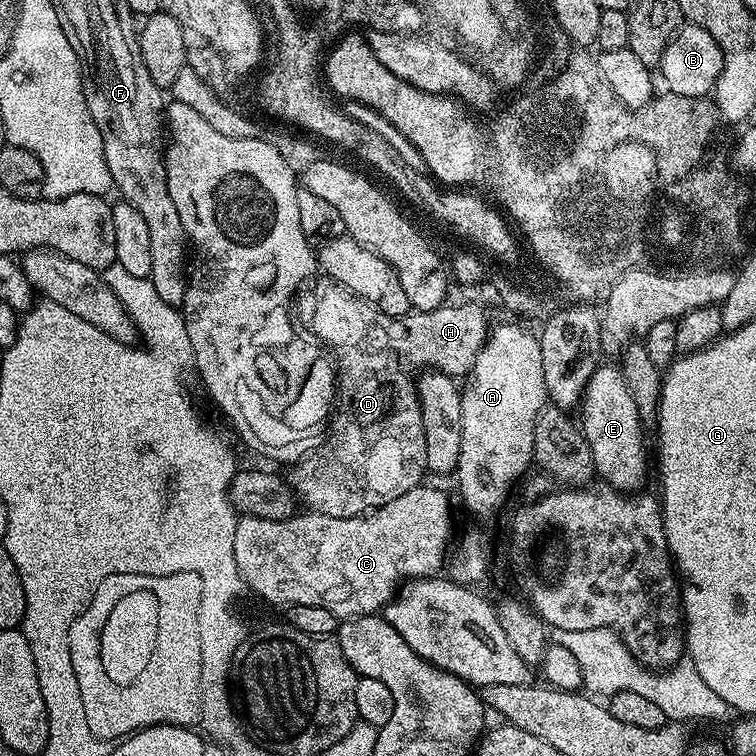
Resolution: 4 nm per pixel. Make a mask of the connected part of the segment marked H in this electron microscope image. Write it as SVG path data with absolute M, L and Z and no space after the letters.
M461 303L453 308L445 306L429 312L408 310L401 315L405 315L401 320L389 319L388 335L395 351L410 363L424 364L420 366L433 372L443 372L453 378L467 377L488 339L490 323L484 317L485 309L481 305Z

